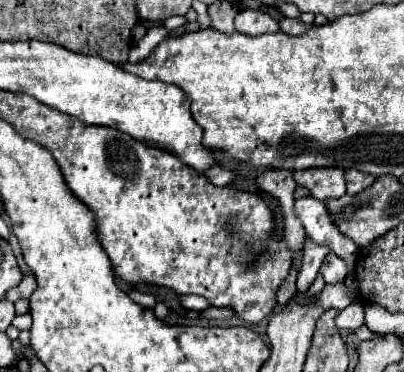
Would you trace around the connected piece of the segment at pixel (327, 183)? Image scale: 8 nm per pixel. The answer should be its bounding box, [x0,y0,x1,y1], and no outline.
[294,167,346,199]

